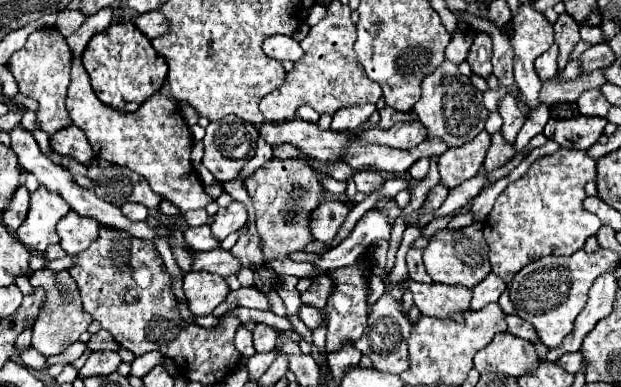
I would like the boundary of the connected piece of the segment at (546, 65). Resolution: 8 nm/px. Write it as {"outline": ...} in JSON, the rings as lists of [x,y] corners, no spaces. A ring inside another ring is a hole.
{"outline":[[[553,44],[535,60],[535,70],[541,80],[549,80],[557,74],[557,44]]]}

